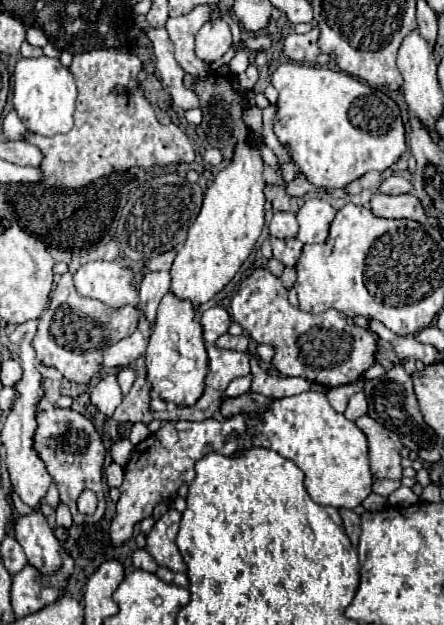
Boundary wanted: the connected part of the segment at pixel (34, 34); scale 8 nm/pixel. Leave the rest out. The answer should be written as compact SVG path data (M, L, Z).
M30 27L30 29L26 31L26 41L28 41L30 45L34 45L34 47L44 47L44 45L48 43L44 31L42 31L42 29L34 29L34 27Z

